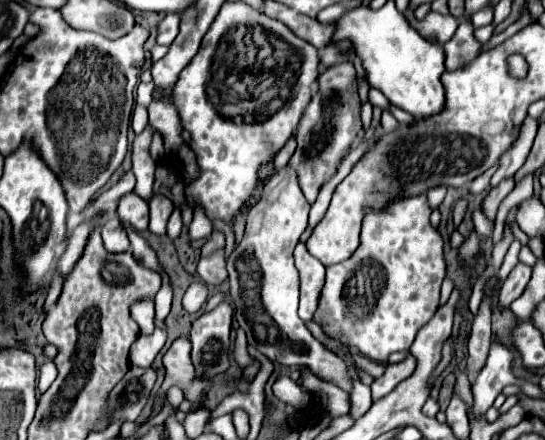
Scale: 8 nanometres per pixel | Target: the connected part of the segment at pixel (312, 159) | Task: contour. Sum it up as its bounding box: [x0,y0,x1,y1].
[288,62,362,204]

